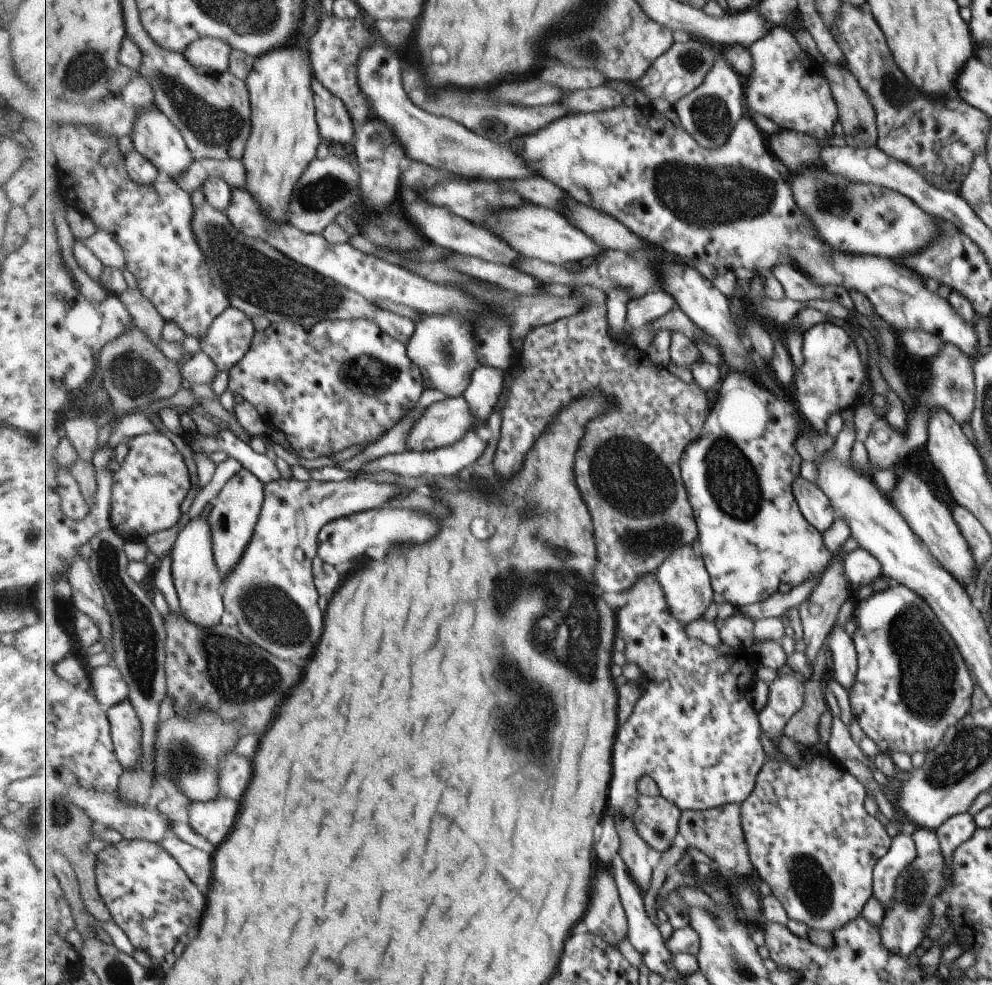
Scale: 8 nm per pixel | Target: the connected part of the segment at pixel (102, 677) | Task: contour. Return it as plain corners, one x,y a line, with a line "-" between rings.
116,664
96,667
90,674
89,688
108,712
122,701
131,700
131,686

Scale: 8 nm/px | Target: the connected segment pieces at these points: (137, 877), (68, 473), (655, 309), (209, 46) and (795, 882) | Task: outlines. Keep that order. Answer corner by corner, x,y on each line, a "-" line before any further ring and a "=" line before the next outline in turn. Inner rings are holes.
125,838
105,848
98,855
97,881
103,899
112,911
114,919
128,933
134,946
145,951
152,958
152,966
156,968
178,946
182,936
190,932
194,920
204,916
204,910
208,906
206,896
190,880
190,875
180,861
160,843
158,845
=
61,466
60,482
62,488
64,512
77,521
83,521
90,514
89,502
86,502
80,484
74,477
74,473
68,468
=
662,288
658,293
634,299
628,308
627,322
630,328
644,328
677,308
677,298
=
204,37
196,40
183,53
196,68
211,68
212,72
227,73
233,46
220,39
=
782,736
774,740
779,757
767,760
767,766
759,774
756,790
741,804
751,859
758,876
772,887
790,920
804,922
810,930
833,934
858,918
873,896
873,868
888,852
891,838
876,815
866,812
866,790
850,772
836,768
832,758
822,758
818,748
812,749
810,761
794,764
778,748

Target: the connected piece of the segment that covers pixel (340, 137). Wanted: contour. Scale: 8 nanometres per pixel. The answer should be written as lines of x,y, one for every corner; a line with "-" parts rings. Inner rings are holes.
317,76
313,78
317,116
324,140
348,144
357,138
355,118
347,104

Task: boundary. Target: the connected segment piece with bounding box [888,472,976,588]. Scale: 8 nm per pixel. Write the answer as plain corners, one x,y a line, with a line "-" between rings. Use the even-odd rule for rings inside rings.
906,472
902,480
896,480
893,491
888,494
893,506
896,506
896,510
904,516
910,528
922,538
922,542
932,552
932,556
938,558
942,568
946,568
964,588
968,588
970,584
976,582
976,570
974,570
976,564
974,564
972,552
964,542
964,536
960,534
958,526
954,524
950,510
942,502
938,502
934,496
936,494
932,492
932,488
924,480
920,480
914,472

